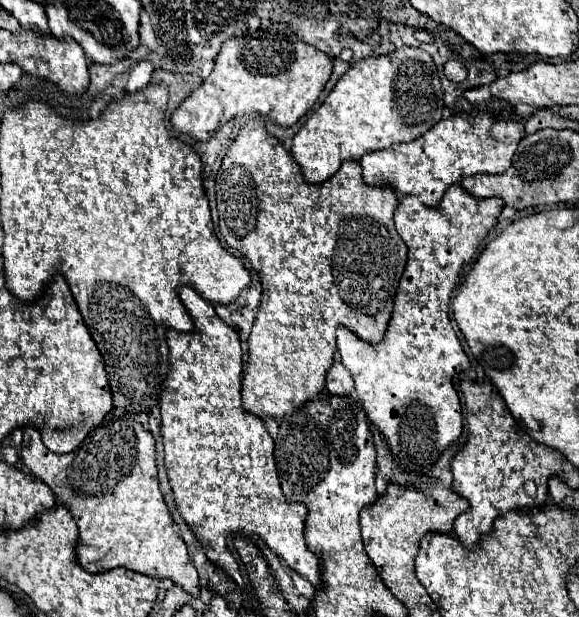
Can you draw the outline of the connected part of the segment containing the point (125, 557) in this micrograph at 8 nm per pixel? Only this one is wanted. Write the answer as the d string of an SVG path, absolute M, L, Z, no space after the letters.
M113 407L105 415L103 423L87 435L83 445L79 445L69 455L51 453L43 445L39 431L33 431L33 427L25 427L21 461L31 475L35 475L37 479L41 479L51 487L55 497L69 509L69 513L77 521L77 527L79 527L77 559L85 571L103 573L115 567L125 567L125 569L149 575L153 579L171 579L191 597L199 597L199 575L197 575L195 563L187 553L185 541L175 531L171 511L159 489L155 439L143 427L141 421L143 419L135 419L131 415L125 415L123 409Z

